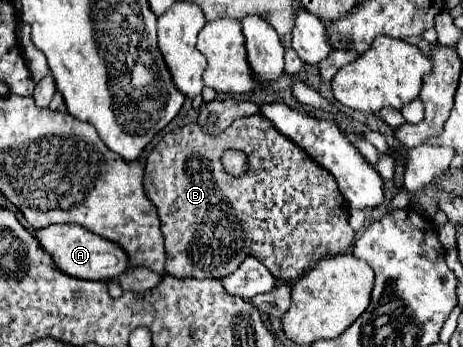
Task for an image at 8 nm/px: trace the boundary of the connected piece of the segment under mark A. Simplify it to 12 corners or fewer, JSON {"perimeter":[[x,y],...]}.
{"perimeter":[[76,223],[34,237],[70,277],[106,281],[128,257]]}

